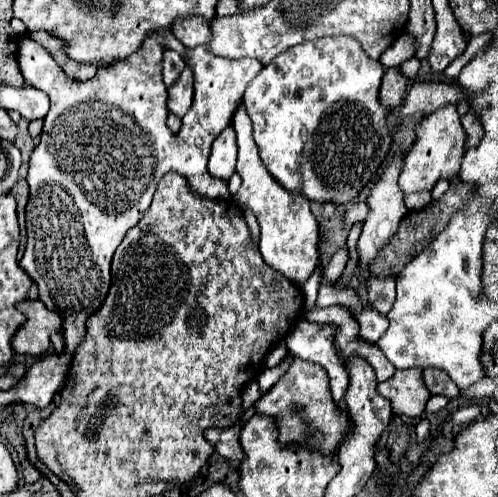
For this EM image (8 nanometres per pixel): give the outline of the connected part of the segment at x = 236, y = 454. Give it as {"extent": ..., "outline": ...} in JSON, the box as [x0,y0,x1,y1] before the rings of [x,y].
{"extent":[205,422,243,460],"outline":[[[237,422],[231,428],[209,428],[205,432],[205,438],[209,444],[215,446],[215,450],[225,458],[225,460],[243,460],[243,448],[239,442],[239,432],[241,432],[241,422]]]}

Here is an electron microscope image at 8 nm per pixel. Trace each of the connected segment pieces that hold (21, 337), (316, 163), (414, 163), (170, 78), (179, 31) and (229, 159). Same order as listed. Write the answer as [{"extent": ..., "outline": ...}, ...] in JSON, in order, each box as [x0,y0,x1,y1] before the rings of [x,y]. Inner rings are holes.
[{"extent":[11,300,61,358],"outline":[[[23,300],[17,308],[27,316],[27,320],[11,340],[13,352],[37,358],[49,350],[49,336],[61,330],[61,316],[47,310],[41,300]]]},{"extent":[243,36,389,204],"outline":[[[351,36],[319,38],[303,42],[279,54],[271,64],[251,80],[245,90],[243,104],[253,122],[253,140],[259,148],[263,164],[271,176],[287,190],[299,192],[315,202],[351,204],[361,188],[377,174],[383,164],[389,144],[389,114],[379,102],[379,86],[385,70],[379,60],[371,60],[359,42]],[[335,134],[337,134],[337,168],[327,168],[327,162],[335,162]]]},{"extent":[399,104,466,194],"outline":[[[451,104],[447,108],[439,108],[439,112],[433,112],[431,116],[423,116],[423,120],[415,124],[413,150],[409,150],[409,154],[405,156],[405,166],[399,176],[401,190],[405,194],[431,190],[437,180],[457,176],[466,153],[465,139],[466,134],[461,129],[457,106]]]},{"extent":[163,50,185,86],"outline":[[[175,50],[163,52],[163,80],[165,80],[165,86],[173,86],[183,68],[185,68],[185,62],[181,60],[181,56]]]},{"extent":[171,16,211,48],"outline":[[[187,16],[187,20],[177,20],[171,24],[171,32],[189,48],[207,44],[207,40],[211,40],[211,20],[203,20],[201,16]]]},{"extent":[209,126,237,178],"outline":[[[229,126],[219,134],[213,142],[211,156],[209,156],[209,172],[215,178],[231,178],[235,172],[235,160],[237,160],[237,142],[235,142],[235,130]]]}]

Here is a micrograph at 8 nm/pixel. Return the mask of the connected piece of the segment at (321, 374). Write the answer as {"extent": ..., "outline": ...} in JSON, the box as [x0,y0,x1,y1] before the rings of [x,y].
{"extent":[255,358,351,454],"outline":[[[293,358],[289,370],[265,396],[255,402],[255,408],[257,412],[273,416],[277,420],[279,440],[283,444],[303,444],[323,454],[337,454],[337,446],[347,436],[347,430],[351,426],[347,412],[341,412],[331,398],[325,370],[315,362],[299,358]]]}

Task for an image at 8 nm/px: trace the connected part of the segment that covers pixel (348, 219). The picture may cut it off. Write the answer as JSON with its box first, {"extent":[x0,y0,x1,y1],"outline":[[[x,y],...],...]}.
{"extent":[343,202,369,226],"outline":[[[355,202],[355,204],[343,214],[343,222],[345,222],[347,226],[351,226],[351,224],[355,224],[355,222],[361,222],[361,220],[367,218],[367,212],[369,212],[369,208],[367,208],[365,202]]]}

